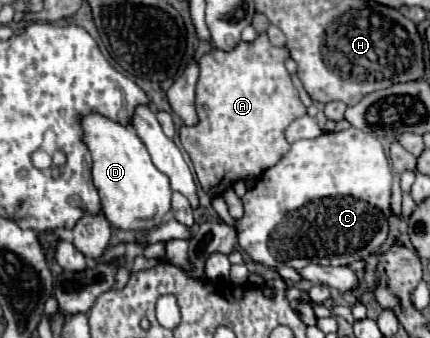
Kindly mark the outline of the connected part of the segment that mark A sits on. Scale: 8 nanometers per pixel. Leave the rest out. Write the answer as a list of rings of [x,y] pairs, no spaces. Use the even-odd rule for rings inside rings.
[[[261,32],[253,42],[239,42],[231,52],[211,48],[211,52],[201,56],[199,60],[201,72],[195,94],[195,110],[199,122],[193,126],[183,124],[179,128],[179,138],[193,162],[201,188],[209,196],[223,194],[239,178],[261,176],[267,168],[275,166],[283,158],[283,154],[287,154],[289,142],[285,140],[283,132],[295,118],[307,112],[285,68],[287,58],[289,50],[285,46],[273,46],[269,42],[267,32]]]

